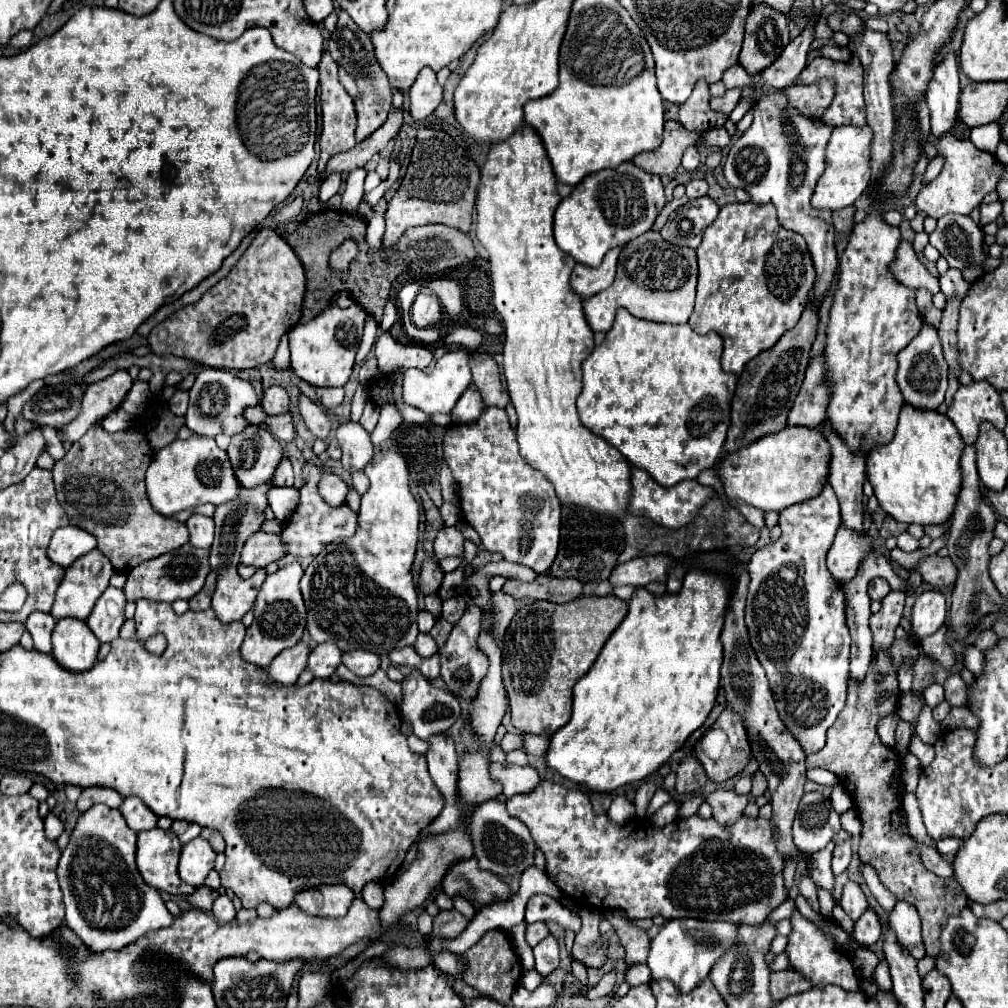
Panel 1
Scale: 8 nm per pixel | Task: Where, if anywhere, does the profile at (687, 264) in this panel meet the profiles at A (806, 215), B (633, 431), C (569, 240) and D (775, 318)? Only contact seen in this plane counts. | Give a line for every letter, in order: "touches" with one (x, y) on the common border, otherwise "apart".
A: apart
B: touches (642, 318)
C: touches (635, 237)
D: touches (697, 277)

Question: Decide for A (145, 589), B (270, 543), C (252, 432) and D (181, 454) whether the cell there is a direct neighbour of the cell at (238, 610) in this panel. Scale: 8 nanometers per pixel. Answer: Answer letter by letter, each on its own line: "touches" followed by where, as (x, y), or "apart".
A: touches (208, 560)
B: touches (245, 542)
C: touches (259, 485)
D: touches (232, 500)

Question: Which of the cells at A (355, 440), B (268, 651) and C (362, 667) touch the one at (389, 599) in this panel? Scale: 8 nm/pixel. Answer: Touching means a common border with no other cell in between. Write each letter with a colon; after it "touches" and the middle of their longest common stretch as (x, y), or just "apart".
A: touches (370, 460)
B: touches (303, 599)
C: touches (362, 649)

